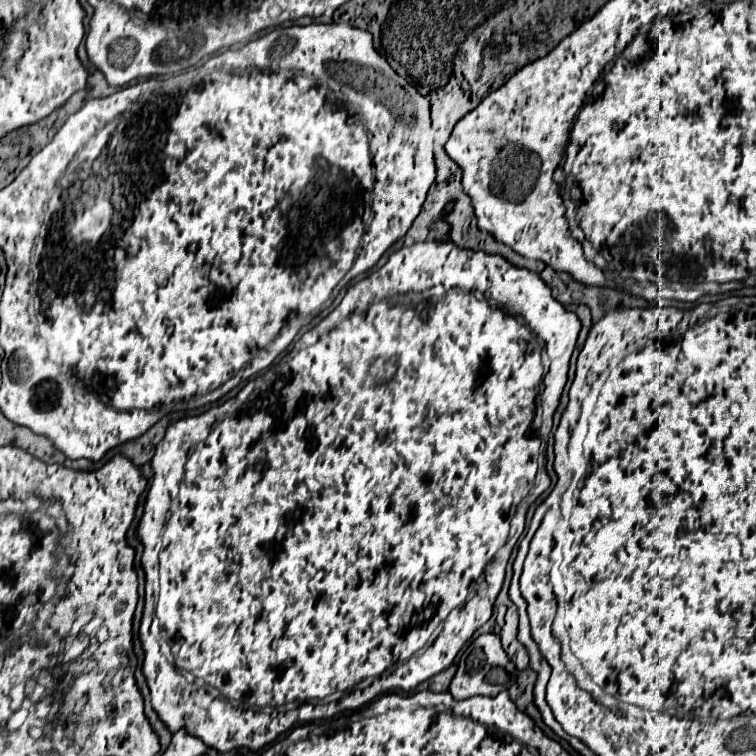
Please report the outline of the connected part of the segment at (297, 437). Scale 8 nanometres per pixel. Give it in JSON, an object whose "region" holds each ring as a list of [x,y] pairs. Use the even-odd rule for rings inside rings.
{"region":[[[425,241],[425,243],[415,243],[415,245],[409,245],[409,247],[401,247],[401,249],[399,249],[399,251],[395,251],[395,253],[391,253],[391,257],[389,257],[389,261],[387,261],[387,263],[385,263],[385,265],[383,265],[383,267],[381,267],[381,269],[377,269],[377,271],[375,271],[375,273],[371,273],[371,275],[369,275],[369,277],[365,277],[365,279],[361,279],[361,281],[359,281],[359,283],[355,283],[355,285],[353,285],[353,287],[349,287],[349,289],[347,289],[347,295],[345,295],[345,297],[343,297],[343,301],[341,301],[341,305],[339,305],[339,307],[337,307],[337,309],[335,309],[335,311],[331,311],[331,313],[329,313],[329,315],[327,315],[327,317],[325,317],[325,319],[323,319],[323,321],[321,321],[321,323],[319,323],[319,324],[318,324],[318,325],[317,325],[317,327],[313,327],[313,328],[312,328],[312,329],[311,329],[311,330],[309,330],[309,331],[310,331],[310,332],[307,332],[307,333],[305,333],[305,334],[304,334],[304,335],[303,335],[303,336],[302,336],[302,337],[301,337],[301,339],[300,339],[300,340],[299,340],[299,341],[297,341],[297,342],[295,342],[295,343],[294,343],[294,346],[293,346],[293,348],[292,348],[292,350],[291,350],[291,351],[290,351],[290,353],[288,353],[288,355],[287,355],[287,356],[286,356],[286,357],[285,357],[285,358],[284,358],[284,359],[283,359],[283,361],[279,361],[279,363],[277,363],[277,365],[273,365],[273,367],[269,367],[269,369],[267,369],[267,371],[265,371],[265,373],[261,373],[261,375],[257,375],[257,377],[255,377],[255,379],[251,379],[251,381],[249,381],[249,383],[247,383],[247,385],[245,385],[245,387],[243,387],[243,389],[241,389],[241,391],[239,391],[239,393],[237,393],[237,395],[235,395],[235,397],[231,397],[231,399],[227,399],[227,401],[225,401],[225,403],[223,403],[223,405],[217,405],[217,407],[211,407],[211,409],[209,409],[209,411],[205,411],[205,413],[201,413],[201,415],[195,415],[195,416],[190,416],[190,415],[187,415],[187,416],[185,416],[185,417],[183,417],[183,419],[180,419],[180,420],[178,420],[178,421],[177,421],[177,422],[175,422],[175,423],[173,423],[173,424],[171,424],[171,426],[169,426],[169,427],[168,427],[168,428],[167,428],[167,430],[166,430],[166,433],[165,433],[165,437],[163,437],[163,441],[161,441],[161,443],[159,443],[159,445],[157,445],[157,451],[155,451],[155,457],[153,457],[153,461],[151,461],[151,465],[153,465],[153,471],[155,471],[155,477],[153,477],[153,483],[151,483],[151,489],[149,489],[149,495],[147,495],[147,501],[145,501],[145,513],[143,513],[143,517],[141,517],[141,521],[139,521],[139,529],[137,529],[137,535],[139,535],[139,537],[141,537],[141,541],[143,541],[143,545],[145,545],[145,551],[143,551],[143,557],[141,557],[141,565],[143,565],[143,569],[145,569],[145,575],[147,575],[147,585],[145,585],[145,611],[143,611],[143,619],[141,619],[141,629],[139,629],[139,635],[141,635],[141,641],[143,641],[143,649],[145,649],[145,661],[143,661],[143,673],[145,673],[145,677],[147,677],[147,683],[149,683],[149,689],[150,689],[150,693],[151,693],[151,703],[153,703],[153,709],[155,709],[155,711],[157,711],[157,713],[159,713],[159,717],[161,717],[161,721],[165,721],[165,725],[167,725],[167,727],[169,727],[169,729],[171,729],[171,733],[175,733],[175,731],[179,731],[179,729],[181,729],[181,727],[183,727],[183,725],[185,725],[185,729],[187,729],[187,733],[189,733],[189,735],[195,735],[195,737],[199,737],[199,739],[201,739],[201,741],[203,741],[203,743],[205,743],[205,745],[207,745],[207,747],[213,747],[213,749],[217,749],[217,751],[219,751],[219,753],[227,753],[227,751],[231,751],[231,749],[235,749],[235,747],[247,747],[247,749],[251,749],[251,751],[259,751],[259,749],[261,749],[261,747],[265,747],[265,745],[269,745],[269,743],[271,743],[271,741],[273,741],[273,739],[275,739],[275,737],[279,737],[279,735],[281,735],[281,733],[285,733],[285,731],[287,731],[287,729],[291,729],[291,727],[293,727],[293,725],[299,725],[299,723],[309,723],[309,721],[317,721],[317,719],[329,719],[329,717],[333,717],[333,715],[335,715],[335,713],[341,713],[341,711],[347,711],[347,709],[359,709],[359,707],[363,707],[363,705],[367,705],[367,703],[369,703],[369,701],[373,701],[373,699],[375,699],[375,697],[377,697],[377,695],[381,695],[381,693],[383,693],[383,691],[385,691],[385,693],[387,693],[387,691],[391,691],[391,689],[403,689],[403,691],[413,691],[413,689],[415,689],[415,687],[417,687],[417,685],[419,685],[419,683],[423,683],[423,681],[427,681],[427,679],[429,679],[429,677],[433,677],[433,675],[437,675],[437,673],[441,673],[441,671],[443,671],[443,669],[447,669],[447,667],[449,667],[449,665],[451,665],[451,663],[453,663],[453,659],[455,659],[455,655],[457,655],[457,653],[459,653],[459,649],[461,649],[461,647],[463,647],[463,643],[465,643],[465,641],[467,641],[467,639],[469,639],[469,637],[471,637],[471,635],[473,635],[473,633],[475,633],[475,631],[477,631],[477,629],[479,629],[479,627],[481,627],[481,625],[483,625],[483,623],[485,623],[485,621],[487,621],[487,619],[489,619],[489,617],[491,617],[491,609],[493,609],[493,603],[495,603],[495,597],[497,597],[497,593],[499,593],[499,589],[501,589],[501,588],[502,588],[502,585],[503,585],[503,581],[504,581],[504,577],[505,577],[505,572],[506,572],[506,566],[507,566],[507,563],[508,563],[508,561],[509,561],[509,558],[510,558],[510,555],[511,555],[511,552],[512,552],[512,549],[513,549],[513,547],[514,547],[514,546],[515,546],[515,545],[516,545],[516,544],[517,544],[517,542],[518,542],[518,541],[519,541],[519,539],[520,539],[520,537],[521,537],[521,536],[522,536],[522,534],[523,534],[523,532],[524,532],[524,530],[525,530],[525,519],[526,519],[526,513],[527,513],[527,511],[528,511],[528,508],[529,508],[529,506],[530,506],[530,505],[531,505],[531,504],[532,504],[532,503],[533,503],[533,502],[534,502],[534,501],[535,501],[535,500],[536,500],[536,499],[537,499],[537,498],[538,498],[538,497],[539,497],[539,496],[540,496],[540,495],[541,495],[541,494],[542,494],[542,493],[543,493],[543,492],[545,492],[545,491],[546,491],[546,490],[547,490],[547,488],[548,488],[548,487],[549,487],[549,485],[550,485],[550,483],[551,483],[551,480],[550,480],[550,478],[549,478],[549,476],[548,476],[548,474],[547,474],[547,472],[546,472],[546,453],[545,453],[545,448],[546,448],[546,446],[547,446],[547,444],[546,444],[546,443],[544,443],[544,442],[543,442],[543,443],[542,443],[542,444],[541,444],[541,449],[542,449],[542,450],[541,450],[541,451],[540,451],[540,455],[539,455],[539,437],[540,437],[540,438],[547,438],[547,437],[548,437],[548,435],[549,435],[549,433],[550,433],[550,431],[551,431],[551,429],[552,429],[552,426],[553,426],[553,415],[554,415],[554,412],[555,412],[555,410],[556,410],[556,409],[557,409],[557,407],[558,407],[558,405],[559,405],[559,402],[560,402],[560,398],[561,398],[561,395],[562,395],[562,392],[563,392],[563,385],[565,385],[565,381],[567,381],[567,371],[569,371],[569,359],[571,359],[571,353],[573,353],[573,349],[575,349],[575,343],[577,343],[577,335],[579,335],[579,329],[581,329],[581,321],[579,321],[579,317],[577,317],[577,315],[575,315],[575,313],[571,313],[571,311],[567,311],[567,309],[565,309],[565,307],[563,307],[563,305],[561,305],[561,303],[557,303],[557,299],[553,299],[553,295],[551,295],[551,287],[547,287],[547,283],[545,283],[545,281],[543,281],[543,279],[541,279],[541,277],[539,277],[539,275],[537,275],[537,273],[531,273],[531,271],[527,271],[527,269],[519,269],[519,267],[515,267],[515,265],[511,265],[511,263],[509,263],[509,261],[507,261],[507,259],[505,259],[505,257],[501,257],[501,255],[487,255],[487,253],[483,253],[483,251],[475,251],[475,253],[473,253],[473,251],[469,251],[469,249],[459,249],[459,247],[457,247],[457,245],[455,245],[455,243],[451,243],[451,241],[449,241],[449,243],[439,243],[439,241]],[[433,289],[443,289],[443,295],[437,295],[437,293],[435,293],[435,291],[433,291]],[[537,337],[539,337],[539,339],[543,339],[543,341],[545,341],[545,353],[547,353],[547,355],[549,355],[549,359],[551,359],[551,367],[549,367],[549,373],[547,373],[547,375],[545,375],[545,377],[544,377],[544,378],[543,378],[543,383],[544,383],[544,389],[543,389],[543,390],[542,390],[542,391],[541,391],[541,393],[540,393],[540,398],[541,398],[541,401],[539,401],[539,383],[541,383],[541,375],[543,375],[543,365],[541,365],[541,357],[539,357],[539,345],[537,345]],[[179,483],[181,483],[181,487],[179,487],[179,497],[177,497],[177,499],[173,499],[173,503],[171,503],[171,489],[173,489],[173,487],[177,487],[177,485],[179,485]],[[509,519],[511,519],[511,521],[510,521],[510,524],[511,524],[511,530],[512,530],[512,531],[515,531],[515,532],[513,532],[513,536],[512,536],[512,537],[511,537],[511,538],[510,538],[510,539],[509,539],[509,540],[508,540],[508,541],[507,541],[507,535],[509,535]],[[159,573],[161,573],[161,591],[159,591],[159,603],[157,603],[157,611],[155,611],[155,608],[156,608],[156,588],[158,588],[158,587],[159,587]],[[441,621],[445,621],[445,629],[443,629],[443,631],[441,631],[441,633],[439,633],[439,635],[437,635],[437,639],[435,639],[435,641],[433,641],[433,645],[431,645],[431,647],[429,647],[429,649],[427,649],[427,651],[425,651],[425,653],[423,653],[423,655],[417,655],[417,653],[419,653],[419,649],[421,649],[421,647],[423,647],[423,645],[425,645],[425,643],[427,643],[427,639],[429,639],[429,637],[431,637],[431,633],[433,633],[433,631],[435,631],[435,627],[437,627],[437,625],[439,625],[439,623],[441,623]]]}

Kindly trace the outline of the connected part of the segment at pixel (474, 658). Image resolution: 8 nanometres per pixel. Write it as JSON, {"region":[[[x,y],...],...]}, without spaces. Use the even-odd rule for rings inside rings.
{"region":[[[485,633],[479,635],[469,649],[469,657],[461,657],[459,665],[457,665],[457,673],[451,681],[449,693],[455,699],[469,699],[473,695],[497,695],[499,691],[509,689],[515,683],[517,677],[517,669],[515,665],[509,661],[507,653],[501,647],[501,639],[495,633]]]}

